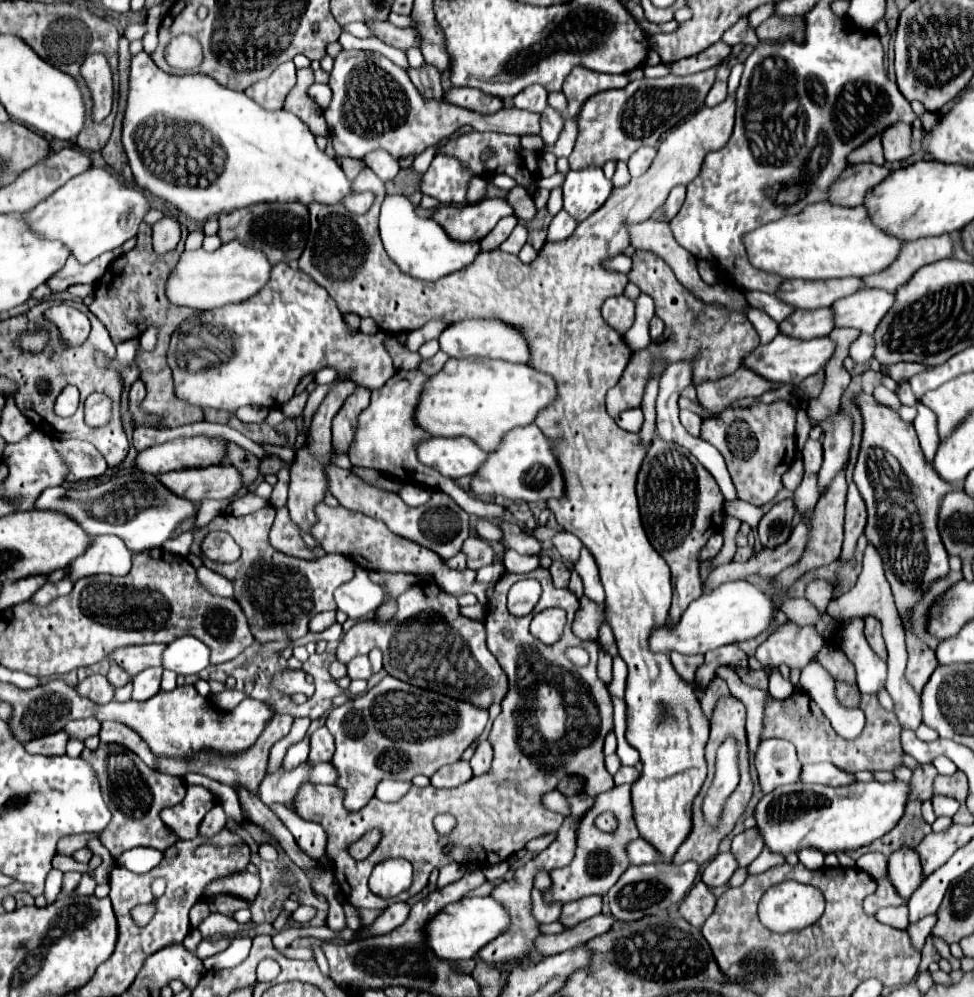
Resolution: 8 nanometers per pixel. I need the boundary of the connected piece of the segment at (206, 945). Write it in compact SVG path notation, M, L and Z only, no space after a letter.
M219 937L219 939L209 939L209 941L203 939L199 943L199 947L197 947L197 957L199 959L207 959L211 955L217 955L217 953L225 951L229 947L229 943L231 943L229 937Z

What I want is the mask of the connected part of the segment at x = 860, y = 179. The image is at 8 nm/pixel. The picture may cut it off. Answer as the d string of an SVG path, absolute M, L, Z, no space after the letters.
M875 163L847 165L843 169L843 175L839 175L839 179L835 179L835 185L831 185L831 195L827 197L827 201L843 207L863 205L867 189L881 183L887 175L889 169L883 165Z

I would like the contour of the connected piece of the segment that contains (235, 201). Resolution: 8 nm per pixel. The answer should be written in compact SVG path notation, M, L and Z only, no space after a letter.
M145 51L133 55L129 65L129 95L121 141L135 183L139 183L141 189L147 189L163 201L171 203L195 221L205 221L225 211L243 209L257 203L339 203L347 193L351 193L351 181L345 177L341 165L317 149L313 133L303 121L297 119L297 115L285 109L267 111L245 93L227 89L207 75L169 75L161 71Z

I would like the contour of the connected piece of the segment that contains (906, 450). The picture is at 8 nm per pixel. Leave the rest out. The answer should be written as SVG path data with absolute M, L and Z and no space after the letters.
M869 393L859 395L859 407L863 411L865 429L853 481L859 485L867 503L869 519L865 535L883 559L885 577L899 613L905 613L937 577L949 573L947 551L937 529L937 511L943 495L957 487L943 481L935 469L925 463L913 425L905 423L895 409L881 405Z

